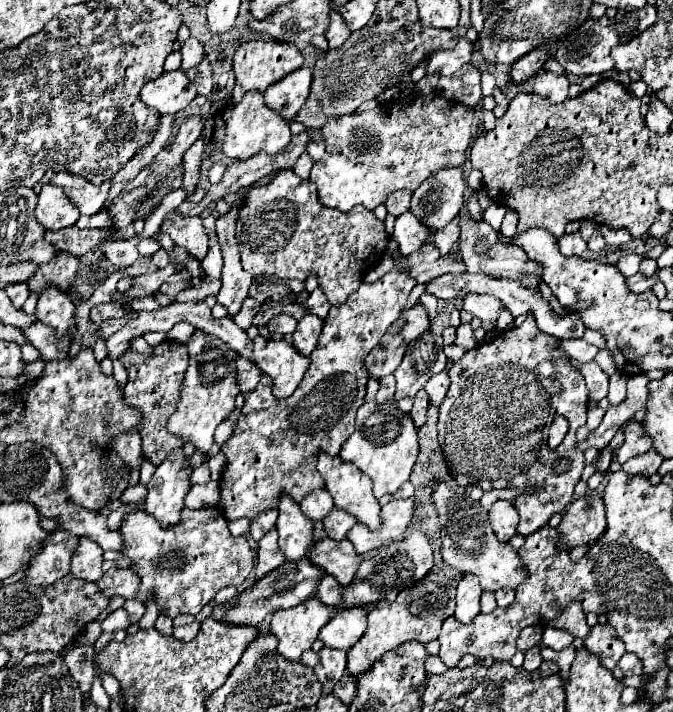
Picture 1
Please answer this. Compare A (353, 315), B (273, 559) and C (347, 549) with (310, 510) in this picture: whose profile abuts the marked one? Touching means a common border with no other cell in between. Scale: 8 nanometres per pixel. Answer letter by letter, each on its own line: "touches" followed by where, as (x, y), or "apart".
A: touches (310, 491)
B: apart
C: apart

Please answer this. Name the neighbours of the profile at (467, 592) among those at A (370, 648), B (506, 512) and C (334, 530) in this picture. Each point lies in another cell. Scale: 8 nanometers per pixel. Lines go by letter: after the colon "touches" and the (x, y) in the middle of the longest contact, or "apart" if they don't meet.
A: touches (455, 594)
B: apart
C: apart

